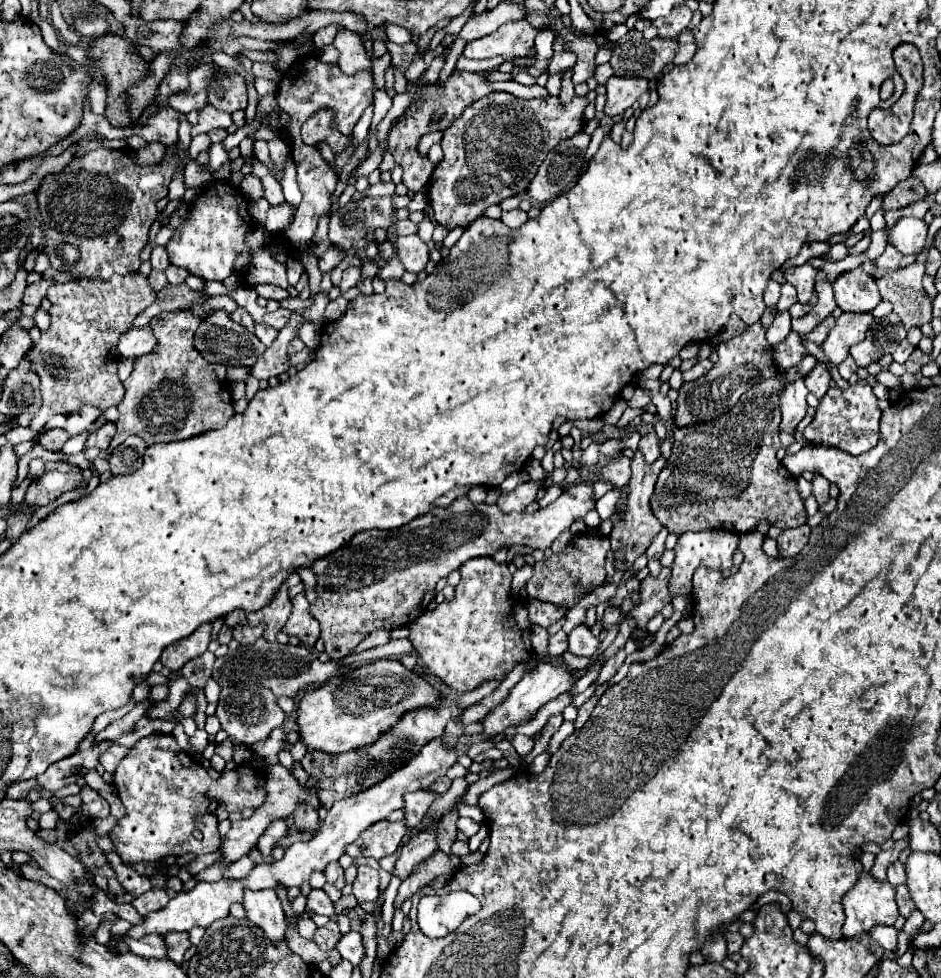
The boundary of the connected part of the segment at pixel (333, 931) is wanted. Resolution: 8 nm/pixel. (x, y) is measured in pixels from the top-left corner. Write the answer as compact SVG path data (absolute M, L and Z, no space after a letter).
M329 920L325 926L321 926L321 928L317 928L317 932L315 932L315 942L317 942L317 946L321 948L321 950L325 950L325 952L329 952L329 950L333 950L335 948L335 944L337 944L337 940L341 938L341 932L339 932L339 928L337 928L337 922L333 922L333 920Z

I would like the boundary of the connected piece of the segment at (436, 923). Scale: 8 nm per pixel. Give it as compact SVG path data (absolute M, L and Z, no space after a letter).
M466 891L423 896L417 906L417 922L425 936L441 938L455 932L461 922L479 912L479 900Z

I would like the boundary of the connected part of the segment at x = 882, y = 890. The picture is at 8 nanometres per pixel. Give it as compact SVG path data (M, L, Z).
M865 872L845 894L843 908L847 916L843 924L845 938L867 934L877 924L893 926L899 918L899 910L895 906L895 888L889 882L877 882Z

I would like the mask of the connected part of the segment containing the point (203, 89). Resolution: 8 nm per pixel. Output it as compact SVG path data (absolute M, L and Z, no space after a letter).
M213 62L195 66L189 74L189 88L185 92L171 94L167 98L167 104L177 112L185 112L185 114L199 110L207 102L207 78L211 78L213 68L219 72L219 68L213 66Z

